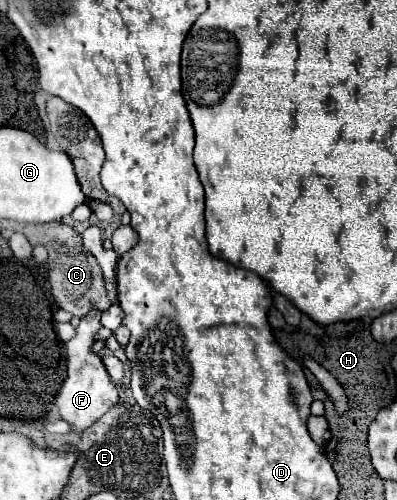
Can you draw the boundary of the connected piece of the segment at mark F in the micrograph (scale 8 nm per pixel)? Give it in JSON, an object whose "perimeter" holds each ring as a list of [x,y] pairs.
{"perimeter":[[[91,307],[89,313],[81,319],[77,335],[69,341],[69,359],[65,363],[67,377],[55,397],[55,405],[59,407],[61,417],[71,423],[73,431],[83,431],[91,427],[103,413],[107,413],[119,401],[119,391],[103,365],[103,357],[93,351],[95,337],[101,327],[101,311],[97,307]]]}

